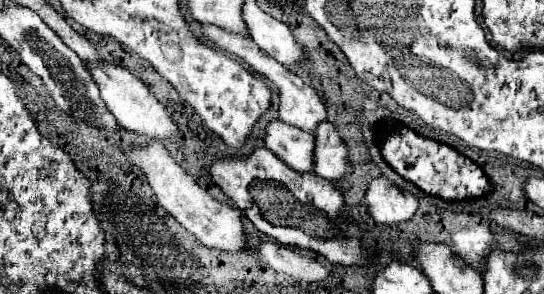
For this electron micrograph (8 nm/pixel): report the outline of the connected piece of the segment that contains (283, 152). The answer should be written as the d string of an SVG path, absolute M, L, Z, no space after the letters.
M279 119L271 121L265 137L267 149L271 149L287 167L297 173L313 173L313 153L315 137L311 133L299 131Z

